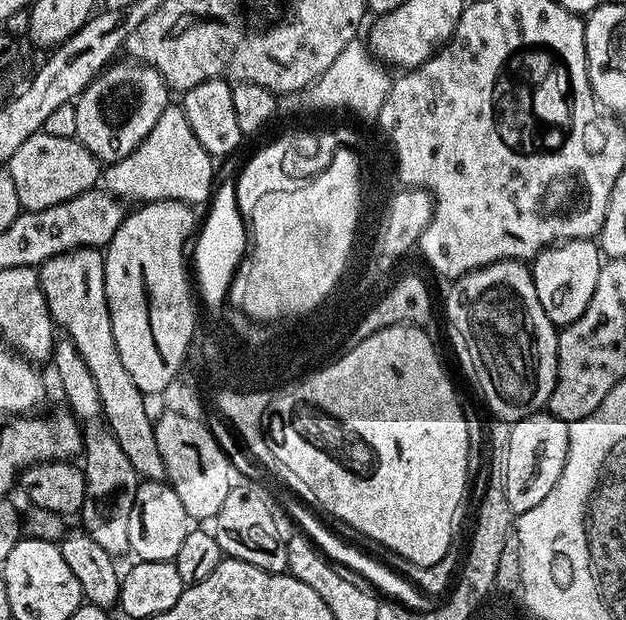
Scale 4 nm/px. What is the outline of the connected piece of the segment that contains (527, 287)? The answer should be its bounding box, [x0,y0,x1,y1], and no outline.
[446,259,559,421]

